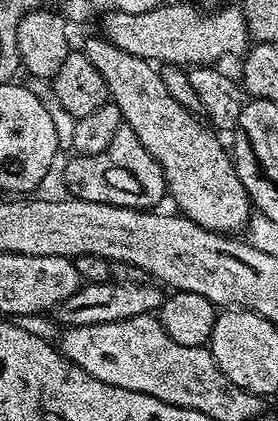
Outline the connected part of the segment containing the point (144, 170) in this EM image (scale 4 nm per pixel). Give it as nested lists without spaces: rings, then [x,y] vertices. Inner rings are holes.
[[[121,124],[118,132],[114,132],[114,140],[110,140],[110,144],[116,144],[114,154],[120,156],[122,160],[116,160],[114,168],[106,168],[106,170],[98,168],[98,174],[92,174],[88,178],[82,176],[82,184],[80,184],[78,170],[76,170],[76,184],[74,184],[74,164],[65,161],[62,166],[64,190],[73,198],[94,196],[94,202],[100,198],[108,198],[115,206],[130,204],[131,210],[138,210],[138,204],[140,204],[140,210],[152,210],[159,207],[156,205],[166,198],[164,173],[160,162],[154,160],[154,156],[150,156],[150,152],[146,152],[146,148],[142,148],[142,140],[138,140],[138,136],[134,136],[134,132],[126,124]],[[136,156],[138,156],[138,162],[136,162]]]

